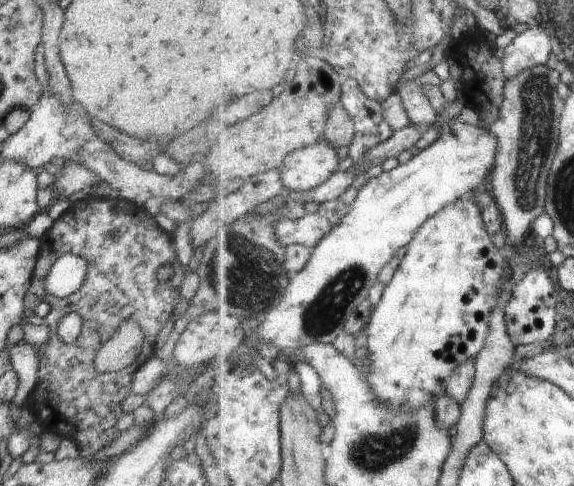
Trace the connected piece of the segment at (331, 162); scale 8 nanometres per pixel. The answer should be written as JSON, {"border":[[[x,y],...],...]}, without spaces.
{"border":[[[326,141],[290,154],[280,168],[285,190],[306,193],[325,184],[338,170],[338,152]]]}

